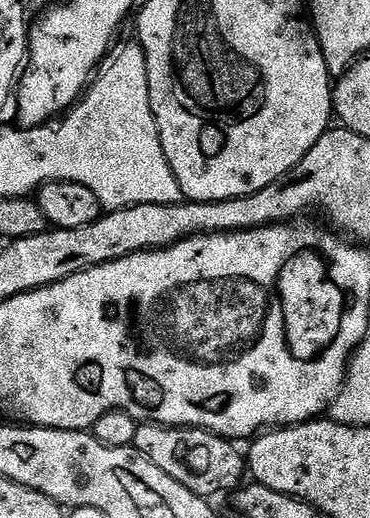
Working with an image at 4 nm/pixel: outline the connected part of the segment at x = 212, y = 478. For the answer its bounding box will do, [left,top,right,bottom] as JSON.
[132,423,247,495]

